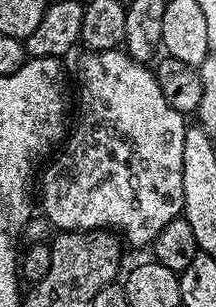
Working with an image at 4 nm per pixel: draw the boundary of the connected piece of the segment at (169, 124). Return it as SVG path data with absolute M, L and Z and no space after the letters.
M116 48L114 50L92 50L83 52L79 58L79 67L73 70L73 82L79 85L79 119L74 119L73 129L62 147L63 155L48 168L43 174L43 210L42 217L51 223L56 231L69 230L110 230L118 232L125 239L126 245L147 246L152 245L153 239L159 235L161 228L169 224L174 218L180 217L183 212L183 185L181 184L181 168L185 156L185 132L188 123L169 100L165 100L165 92L161 92L161 84L155 79L154 69L150 65L133 60L127 55L126 50Z

